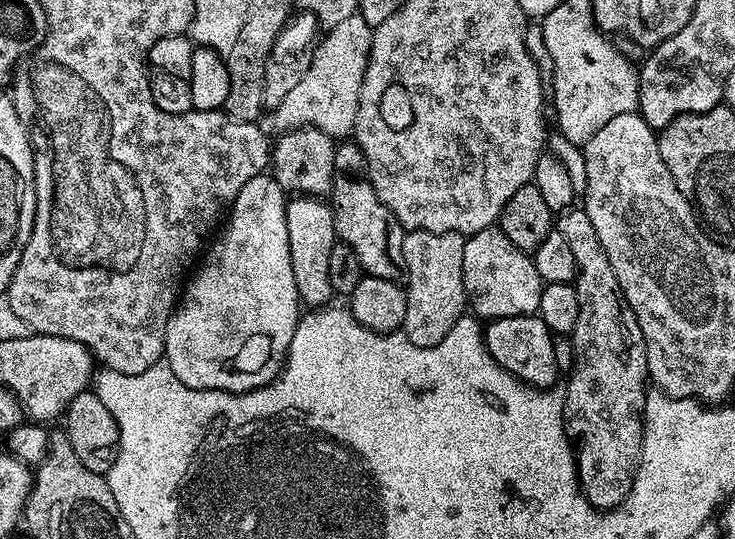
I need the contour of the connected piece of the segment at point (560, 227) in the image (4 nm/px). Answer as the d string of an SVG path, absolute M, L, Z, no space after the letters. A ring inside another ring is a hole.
M583 206L564 209L554 220L554 231L566 238L576 263L576 293L578 294L578 322L570 337L576 357L571 372L567 373L568 389L563 389L564 426L574 444L576 457L576 475L585 498L601 510L618 508L630 494L636 471L640 465L640 452L644 449L646 439L646 409L644 397L650 384L646 346L642 330L634 318L634 310L622 294L618 274L610 266L602 242L598 242L598 233L590 222Z

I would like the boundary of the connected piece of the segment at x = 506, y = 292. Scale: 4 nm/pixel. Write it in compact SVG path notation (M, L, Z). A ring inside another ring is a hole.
M498 226L478 231L465 241L462 254L464 294L471 311L481 321L539 313L545 283L540 279L529 253L518 250Z

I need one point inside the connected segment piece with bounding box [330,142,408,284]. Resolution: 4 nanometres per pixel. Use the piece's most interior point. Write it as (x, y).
(362, 221)

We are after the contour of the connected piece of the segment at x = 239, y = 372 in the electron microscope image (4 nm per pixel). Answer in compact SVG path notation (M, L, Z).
M261 174L250 178L242 190L238 190L238 198L234 198L232 207L226 216L223 225L224 233L211 241L210 247L203 253L198 267L191 273L190 279L183 285L182 295L168 320L164 331L164 355L163 359L174 370L174 374L182 383L198 390L222 390L223 392L249 392L255 388L266 386L276 378L280 369L284 366L284 359L288 356L290 338L294 338L294 330L302 315L302 301L298 294L298 286L294 286L294 266L290 266L290 238L286 234L286 193L284 188L271 174Z

